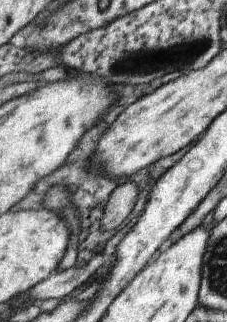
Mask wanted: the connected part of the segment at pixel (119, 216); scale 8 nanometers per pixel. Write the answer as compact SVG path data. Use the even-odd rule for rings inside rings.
M125 181L112 190L102 216L104 230L111 230L119 226L131 214L140 190L137 183L133 181Z

